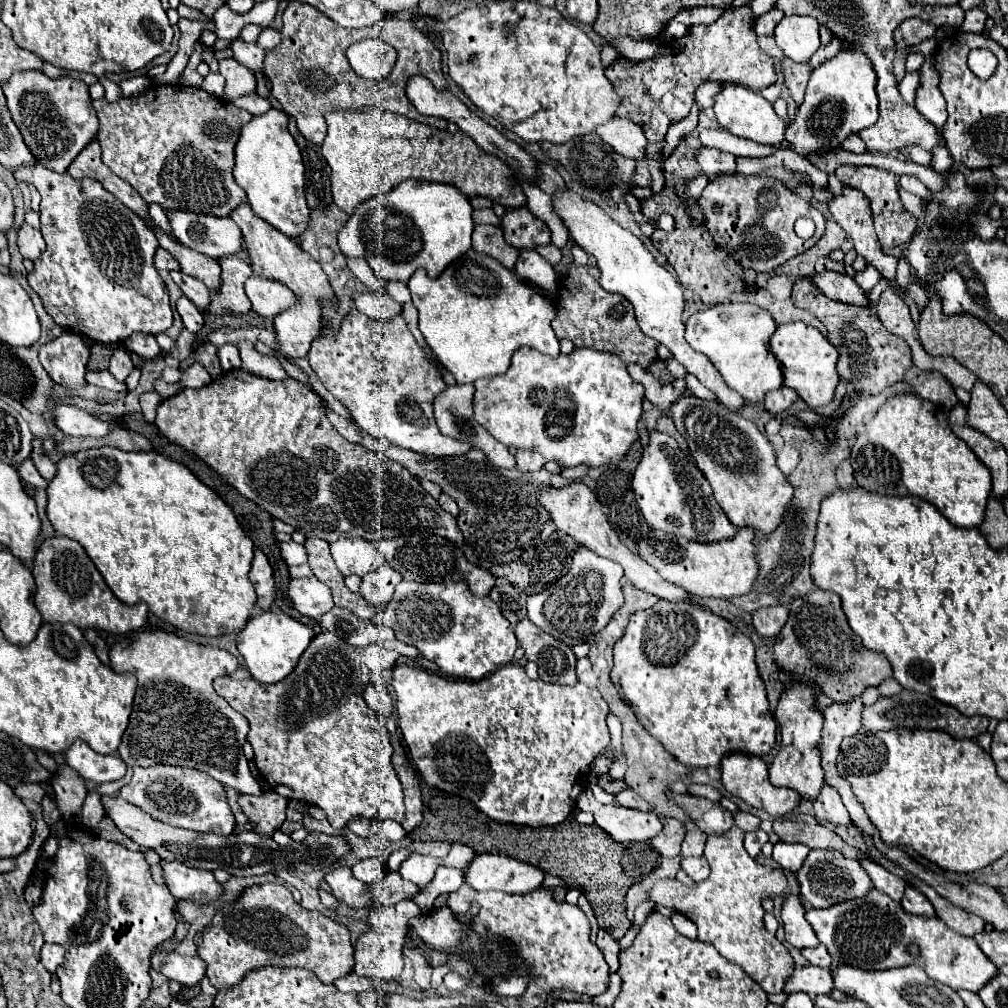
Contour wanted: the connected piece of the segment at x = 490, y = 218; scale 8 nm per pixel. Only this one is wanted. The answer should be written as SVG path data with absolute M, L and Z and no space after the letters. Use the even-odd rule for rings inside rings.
M474 209L474 221L476 223L492 223L500 227L500 217L492 209Z

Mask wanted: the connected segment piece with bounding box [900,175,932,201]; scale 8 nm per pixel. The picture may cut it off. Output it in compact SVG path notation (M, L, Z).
M902 175L900 177L900 187L904 189L904 191L908 191L908 193L914 193L914 195L918 195L918 197L922 197L922 199L926 199L926 201L930 201L930 189L922 183L922 181L918 181L916 177L910 177L910 175Z

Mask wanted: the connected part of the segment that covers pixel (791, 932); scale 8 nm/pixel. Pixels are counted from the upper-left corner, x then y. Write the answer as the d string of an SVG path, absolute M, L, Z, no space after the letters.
M786 895L780 907L780 917L786 931L786 941L798 949L816 947L820 941L812 931L812 925L806 921L806 909L798 895Z

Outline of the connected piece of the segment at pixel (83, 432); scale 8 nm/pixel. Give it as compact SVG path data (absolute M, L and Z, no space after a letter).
M62 403L54 409L54 425L72 437L106 437L110 433L110 425L88 415L84 409L76 405Z

